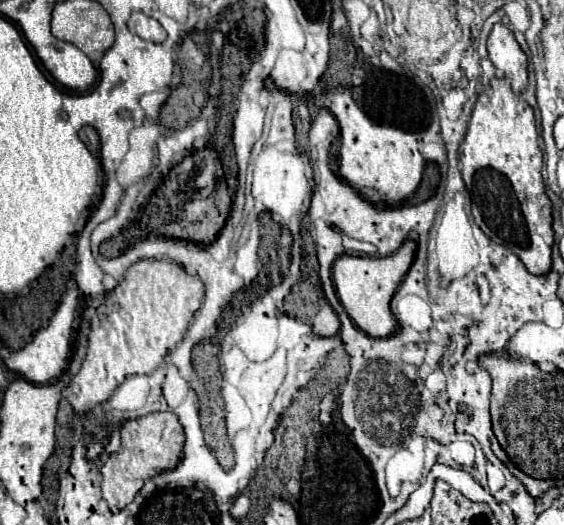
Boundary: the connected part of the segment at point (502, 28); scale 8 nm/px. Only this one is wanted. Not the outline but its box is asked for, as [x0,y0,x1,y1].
[487,22,527,94]

